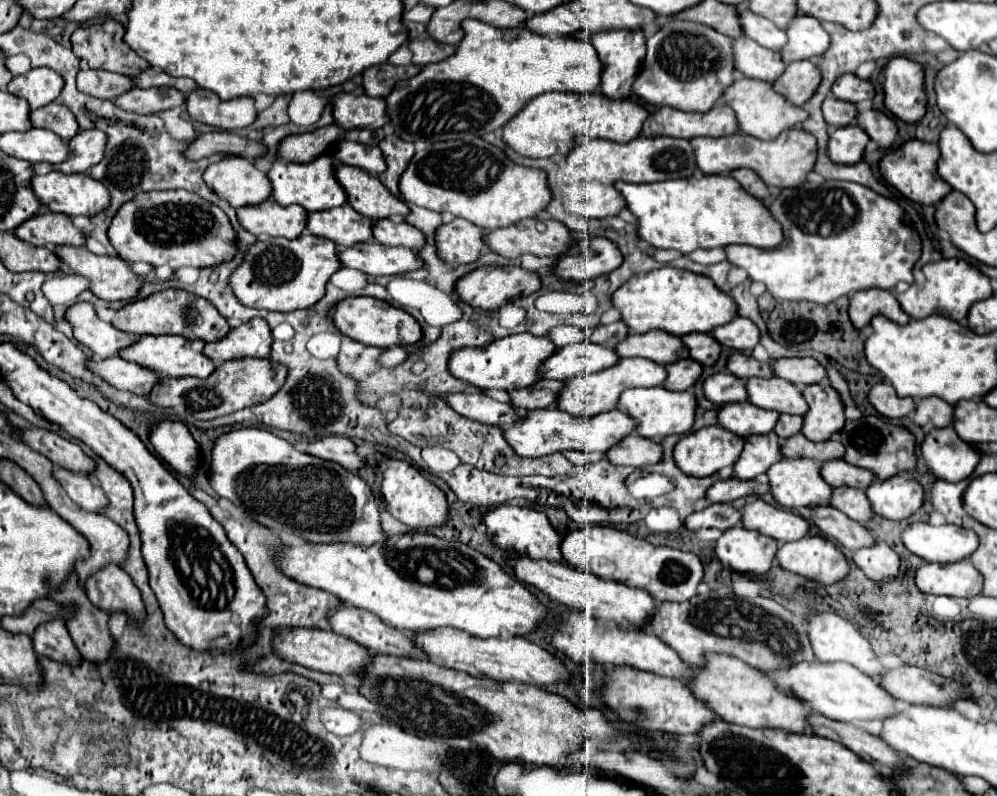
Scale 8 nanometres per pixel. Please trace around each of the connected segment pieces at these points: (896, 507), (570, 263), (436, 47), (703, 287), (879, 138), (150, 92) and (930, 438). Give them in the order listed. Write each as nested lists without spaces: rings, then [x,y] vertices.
[[[903,473],[885,481],[875,481],[867,489],[867,497],[877,515],[893,521],[911,517],[921,509],[925,491],[915,479],[907,479]]]
[[[593,237],[589,243],[575,243],[557,259],[555,273],[567,281],[589,281],[615,271],[623,263],[617,245],[605,237]]]
[[[413,39],[413,41],[409,41],[409,49],[413,53],[413,63],[421,65],[421,67],[429,65],[429,63],[439,63],[455,53],[455,45],[445,45],[435,39],[427,39],[427,41]]]
[[[661,267],[657,271],[631,277],[615,291],[613,305],[621,311],[631,333],[647,333],[653,329],[671,335],[713,333],[715,327],[727,325],[737,315],[737,305],[733,305],[733,299],[717,289],[709,277],[675,267]]]
[[[861,111],[857,117],[857,125],[865,129],[865,133],[881,147],[889,149],[897,137],[897,125],[881,111]]]
[[[161,87],[161,89],[131,89],[129,93],[121,95],[115,101],[121,109],[141,113],[141,115],[151,115],[151,113],[161,113],[173,107],[179,107],[185,103],[185,95],[175,89],[175,87]]]
[[[953,427],[933,429],[921,445],[927,467],[943,481],[963,481],[979,465],[981,453],[975,445],[961,441]]]

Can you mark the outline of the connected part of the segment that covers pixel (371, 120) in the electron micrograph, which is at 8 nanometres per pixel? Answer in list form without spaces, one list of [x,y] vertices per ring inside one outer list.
[[[339,93],[333,97],[333,117],[335,123],[345,131],[379,129],[389,123],[383,99],[351,93]]]

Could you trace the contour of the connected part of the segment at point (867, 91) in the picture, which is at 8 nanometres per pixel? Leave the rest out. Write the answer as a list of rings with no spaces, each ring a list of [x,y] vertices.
[[[847,73],[839,77],[833,85],[833,95],[837,99],[849,101],[849,103],[859,103],[863,99],[873,99],[875,97],[875,87],[871,81],[863,81],[853,73]]]

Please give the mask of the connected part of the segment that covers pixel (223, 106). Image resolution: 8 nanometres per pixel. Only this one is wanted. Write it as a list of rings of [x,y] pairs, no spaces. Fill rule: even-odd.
[[[197,89],[187,95],[189,117],[219,129],[241,129],[257,119],[251,97],[237,97],[233,101],[221,101],[211,91]]]

